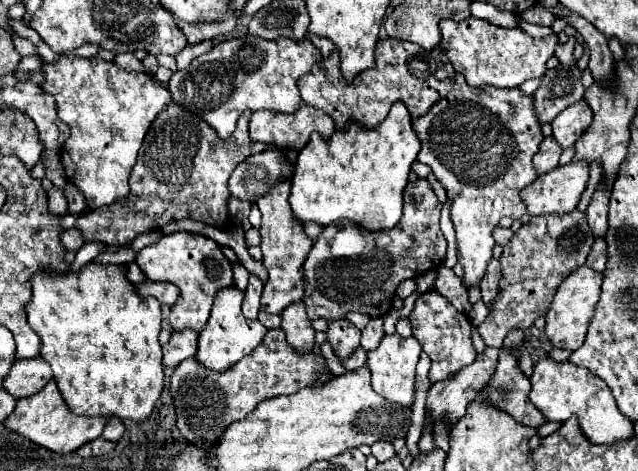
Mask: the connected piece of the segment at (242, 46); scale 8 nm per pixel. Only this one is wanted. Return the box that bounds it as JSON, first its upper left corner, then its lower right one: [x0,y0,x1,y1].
[168,35,322,137]

